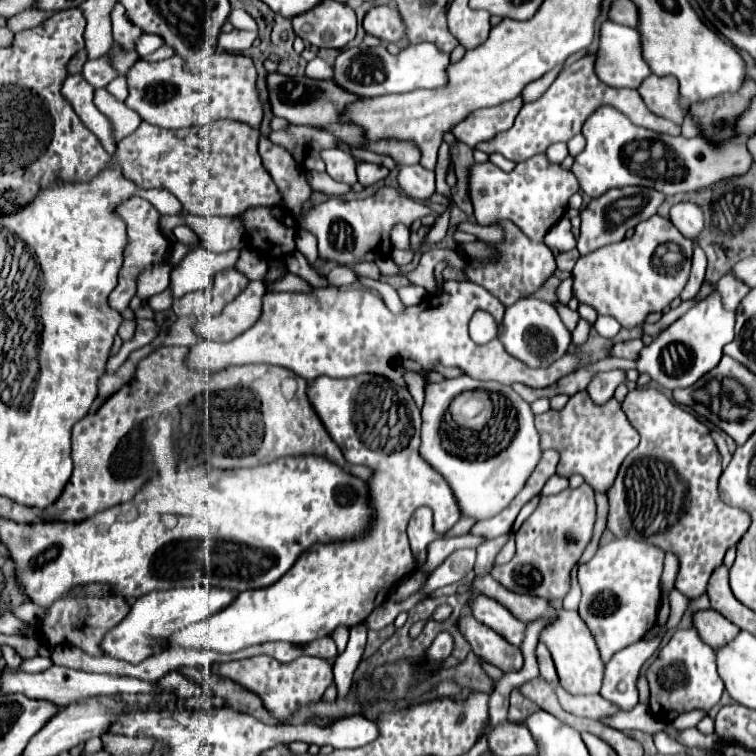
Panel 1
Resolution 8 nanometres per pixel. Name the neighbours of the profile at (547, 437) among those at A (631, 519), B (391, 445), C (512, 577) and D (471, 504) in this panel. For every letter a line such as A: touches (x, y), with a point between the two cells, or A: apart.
A: touches (631, 450)
B: apart
C: touches (590, 485)
D: touches (538, 433)

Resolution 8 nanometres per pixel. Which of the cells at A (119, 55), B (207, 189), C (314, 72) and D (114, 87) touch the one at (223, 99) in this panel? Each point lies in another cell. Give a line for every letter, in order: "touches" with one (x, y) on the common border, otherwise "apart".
A: touches (131, 66)
B: touches (169, 128)
C: apart
D: touches (127, 88)

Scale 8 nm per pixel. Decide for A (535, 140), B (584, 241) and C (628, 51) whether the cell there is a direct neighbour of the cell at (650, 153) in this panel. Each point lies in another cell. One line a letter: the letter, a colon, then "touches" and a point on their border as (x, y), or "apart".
A: touches (629, 119)
B: touches (631, 185)
C: apart

